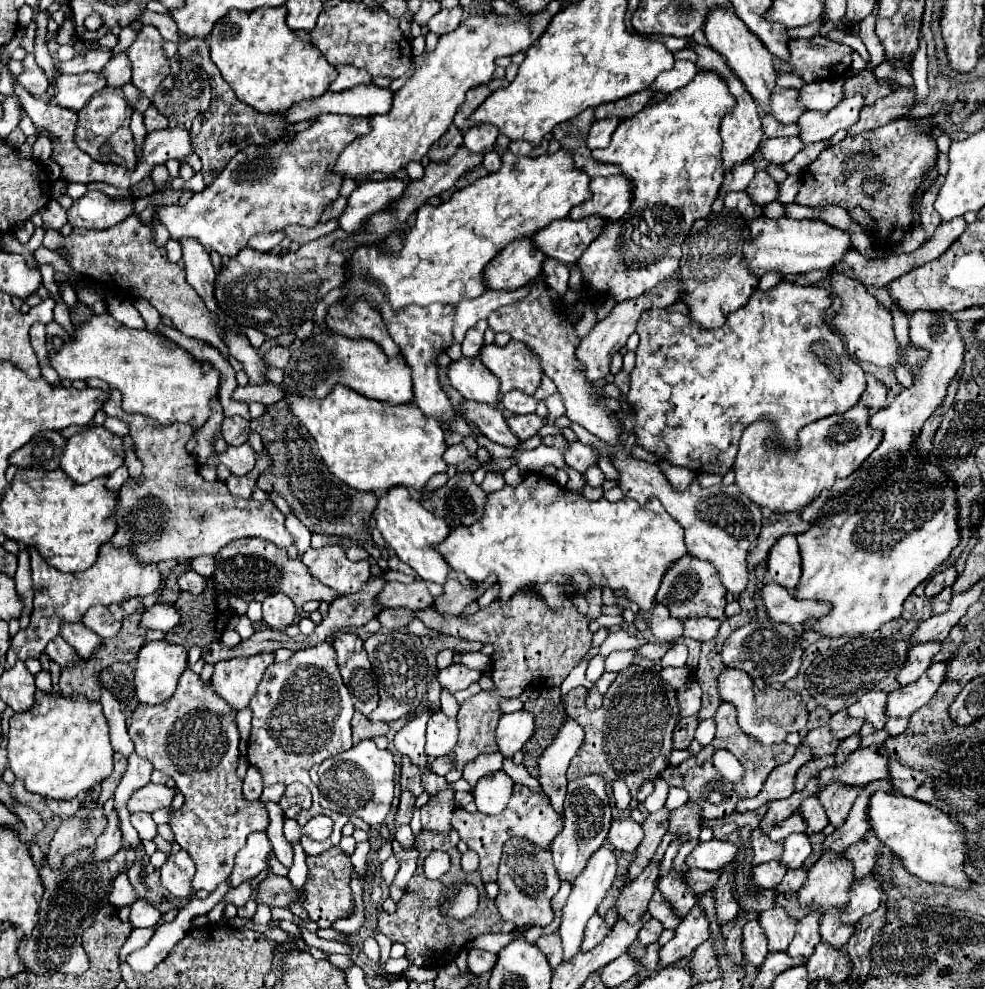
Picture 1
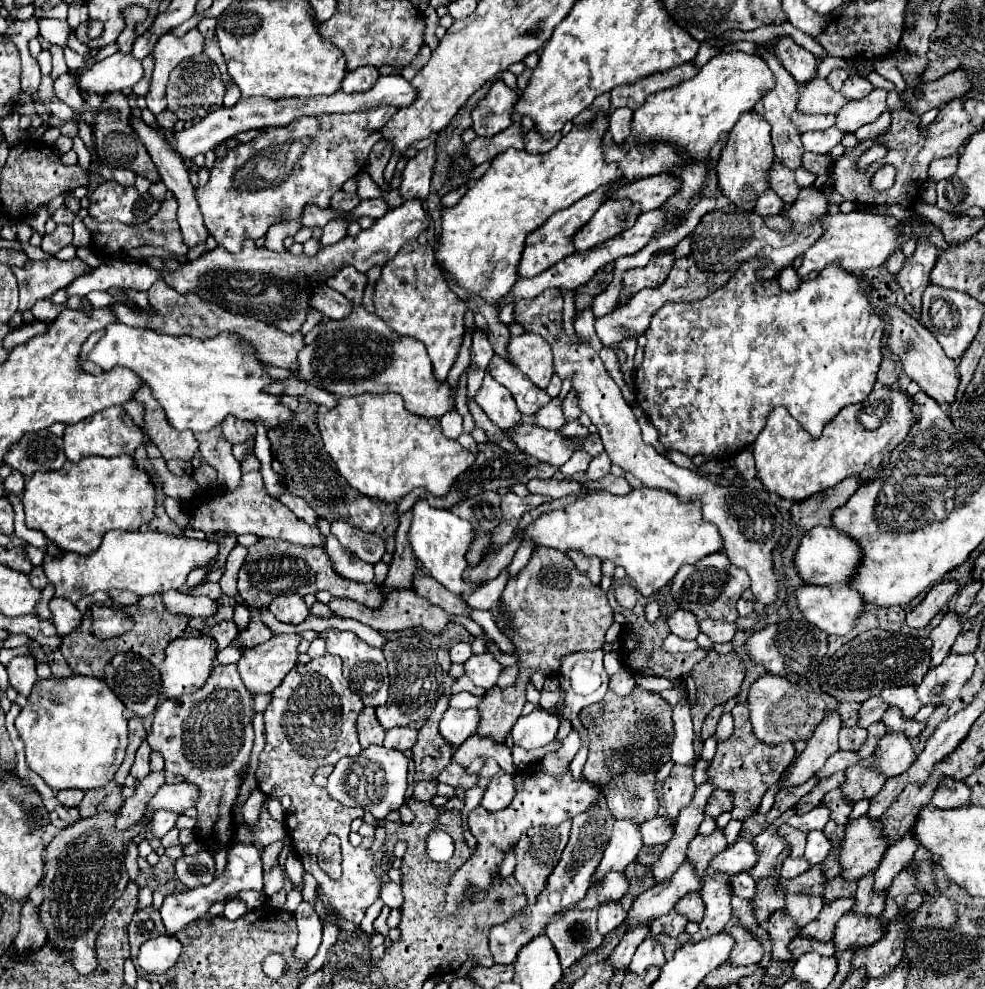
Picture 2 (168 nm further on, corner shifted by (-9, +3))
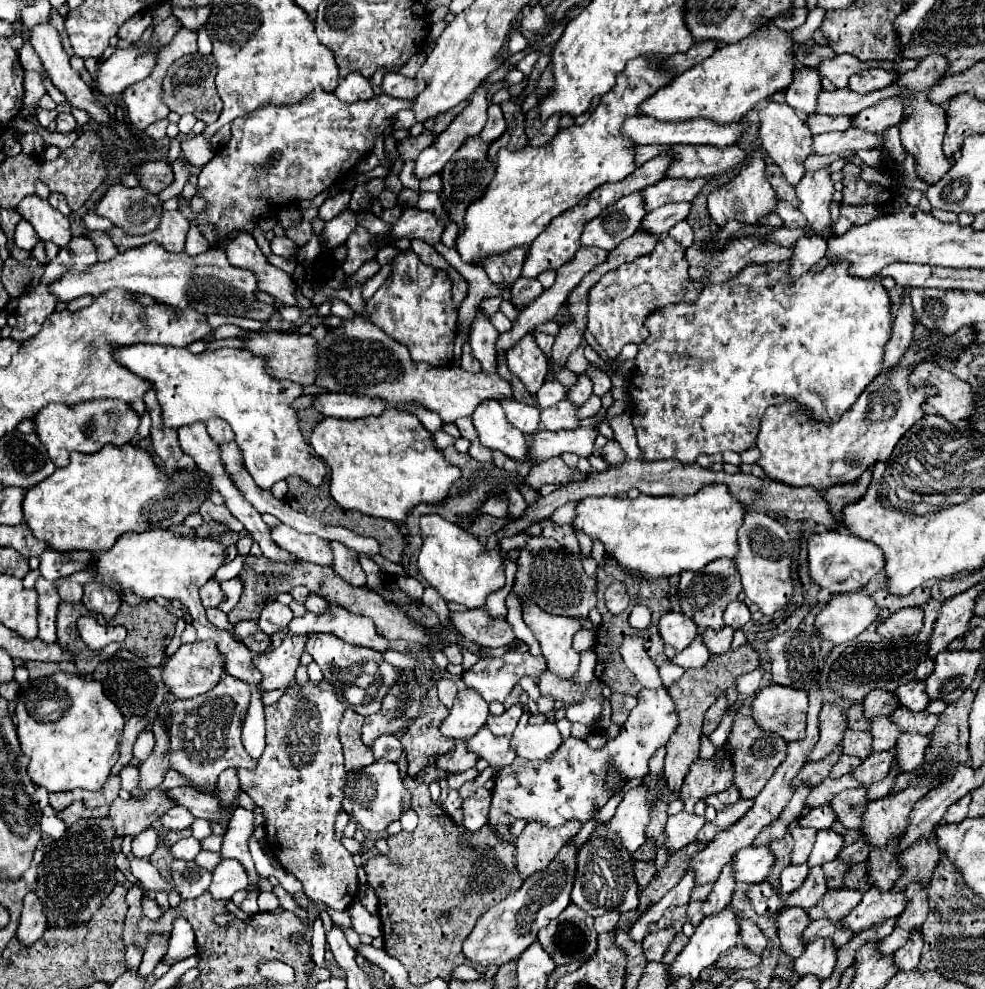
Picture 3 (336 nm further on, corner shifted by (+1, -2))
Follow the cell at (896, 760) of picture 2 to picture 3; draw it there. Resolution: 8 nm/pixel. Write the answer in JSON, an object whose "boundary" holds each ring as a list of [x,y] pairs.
{"boundary":[[[903,733],[897,739],[895,751],[895,767],[899,771],[913,771],[923,763],[925,747],[931,743],[931,735],[919,735],[919,733]]]}

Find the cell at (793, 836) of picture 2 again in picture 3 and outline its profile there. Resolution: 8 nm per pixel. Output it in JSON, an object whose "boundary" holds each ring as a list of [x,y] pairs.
{"boundary":[[[795,827],[791,829],[791,835],[795,839],[795,849],[791,853],[791,863],[797,865],[797,863],[805,863],[809,853],[811,853],[811,847],[815,843],[815,829],[803,829],[803,827]]]}

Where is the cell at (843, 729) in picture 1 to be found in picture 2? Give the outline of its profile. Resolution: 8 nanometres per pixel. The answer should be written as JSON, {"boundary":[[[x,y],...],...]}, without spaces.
{"boundary":[[[873,696],[869,698],[867,702],[863,702],[861,706],[861,712],[859,712],[859,726],[861,728],[867,728],[871,726],[873,722],[879,722],[885,714],[885,710],[889,708],[889,704],[885,704],[879,696]]]}

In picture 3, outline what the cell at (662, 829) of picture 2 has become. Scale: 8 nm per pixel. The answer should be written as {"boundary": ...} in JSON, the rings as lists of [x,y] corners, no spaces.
{"boundary":[[[685,811],[677,813],[677,815],[671,815],[667,819],[667,825],[665,825],[665,847],[669,851],[677,851],[689,843],[695,841],[695,835],[697,831],[705,825],[705,817],[697,817],[697,815],[689,815]]]}

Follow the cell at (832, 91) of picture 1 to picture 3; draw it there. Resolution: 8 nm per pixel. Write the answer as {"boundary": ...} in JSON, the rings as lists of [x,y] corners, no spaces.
{"boundary":[[[865,69],[849,79],[847,89],[857,91],[859,95],[867,95],[869,91],[885,89],[889,83],[893,83],[893,79],[895,79],[895,75],[891,75],[885,69]]]}

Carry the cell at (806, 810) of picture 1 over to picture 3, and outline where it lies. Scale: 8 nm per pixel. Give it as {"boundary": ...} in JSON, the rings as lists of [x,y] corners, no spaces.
{"boundary":[[[857,787],[857,789],[847,789],[841,791],[839,795],[835,795],[831,799],[831,807],[837,815],[837,821],[841,821],[841,825],[845,829],[857,829],[861,827],[861,813],[867,807],[867,789],[865,787]]]}

